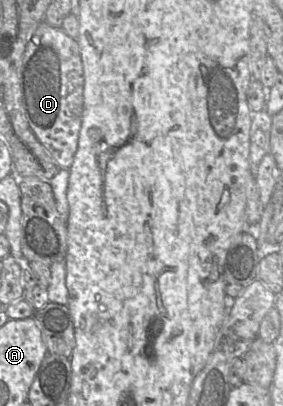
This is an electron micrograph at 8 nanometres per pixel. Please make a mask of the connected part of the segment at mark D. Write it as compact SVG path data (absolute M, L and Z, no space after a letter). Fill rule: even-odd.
M41 22L23 57L22 92L30 127L60 169L69 170L83 123L84 66L78 40Z

